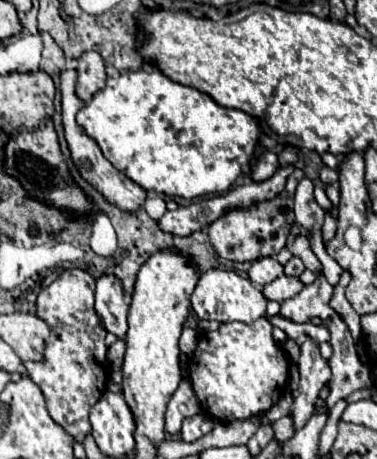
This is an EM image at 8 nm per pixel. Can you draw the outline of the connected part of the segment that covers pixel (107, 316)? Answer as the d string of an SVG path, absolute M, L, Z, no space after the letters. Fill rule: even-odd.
M103 274L97 278L95 310L103 328L123 338L127 334L129 304L123 298L123 286L115 274Z

